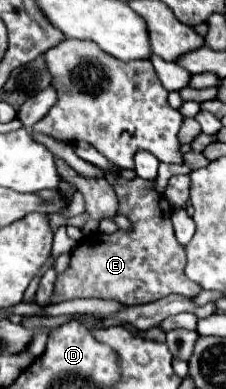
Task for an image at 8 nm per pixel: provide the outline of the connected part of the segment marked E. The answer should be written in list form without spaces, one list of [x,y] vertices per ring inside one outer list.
[[[107,175],[107,179],[111,181],[111,185],[119,197],[119,215],[125,215],[131,219],[133,231],[119,229],[111,235],[105,235],[105,233],[87,235],[71,253],[71,263],[69,263],[67,271],[57,275],[55,291],[53,291],[53,297],[49,303],[55,305],[61,301],[77,299],[77,297],[83,297],[83,299],[95,297],[95,299],[111,299],[111,301],[117,301],[123,305],[139,305],[139,303],[159,301],[161,297],[167,297],[171,293],[195,297],[201,291],[201,287],[197,287],[197,283],[189,281],[183,273],[187,259],[185,259],[183,245],[175,239],[175,233],[173,233],[169,201],[161,193],[155,191],[153,181],[143,181],[141,177],[127,181],[123,177],[111,177],[111,175]]]

